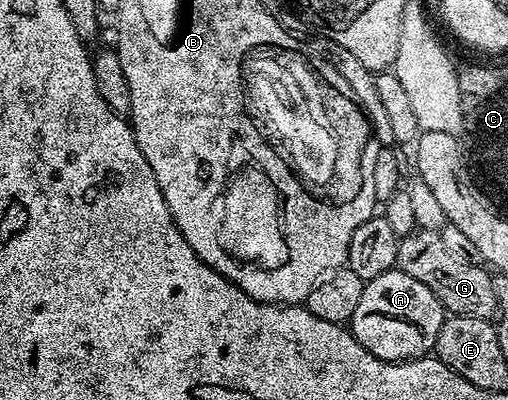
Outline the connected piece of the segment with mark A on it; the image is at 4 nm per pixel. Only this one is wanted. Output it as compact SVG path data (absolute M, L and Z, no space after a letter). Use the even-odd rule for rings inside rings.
M391 270L363 283L356 314L352 314L348 327L360 346L376 358L417 360L434 352L434 343L446 318L441 302L424 282L416 282L416 278L408 274Z

